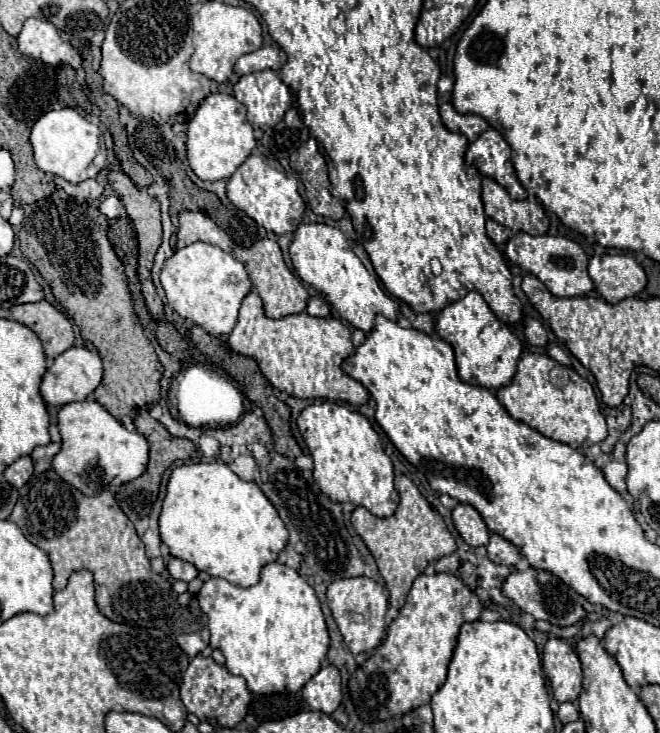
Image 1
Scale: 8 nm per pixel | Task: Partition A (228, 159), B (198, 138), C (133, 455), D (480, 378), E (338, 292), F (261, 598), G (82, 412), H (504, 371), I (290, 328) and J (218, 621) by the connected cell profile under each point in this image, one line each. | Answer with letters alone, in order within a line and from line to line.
A B
C G
D H
E
F J
I

